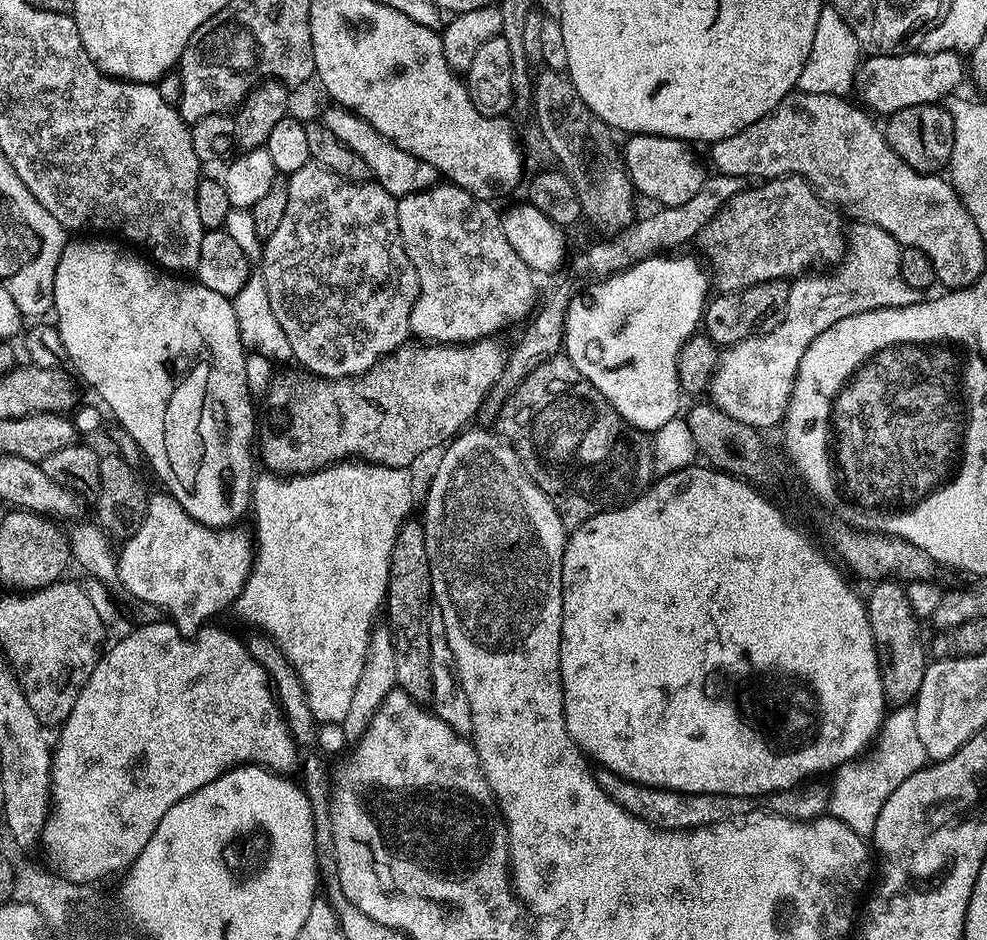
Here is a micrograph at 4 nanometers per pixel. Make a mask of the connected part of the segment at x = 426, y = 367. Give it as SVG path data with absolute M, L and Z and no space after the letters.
M485 338L467 344L409 342L388 356L383 356L369 372L360 376L327 380L325 376L299 374L273 383L267 393L266 404L274 404L274 400L280 396L280 385L286 388L286 394L304 392L302 402L308 402L310 406L302 406L302 410L312 410L314 416L314 446L296 442L298 450L262 448L262 462L270 462L270 466L274 466L274 474L279 474L284 468L314 472L314 466L327 468L330 464L339 464L349 458L391 468L411 469L419 456L426 455L431 448L439 449L447 445L475 421L472 419L476 412L478 416L483 409L484 401L492 393L492 387L499 382L508 362L509 353L498 341L496 338Z

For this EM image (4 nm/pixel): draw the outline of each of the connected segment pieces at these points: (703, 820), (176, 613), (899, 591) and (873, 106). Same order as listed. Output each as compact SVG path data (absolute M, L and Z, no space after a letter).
M601 771L598 779L600 784L624 807L627 812L654 824L658 828L674 828L687 830L702 828L706 824L717 824L719 820L730 820L743 817L754 804L751 796L723 796L722 794L694 794L693 792L674 792L663 786L645 786L636 784L632 780L625 780L623 776L616 776L612 772Z
M153 507L135 534L123 541L116 579L134 599L161 608L183 636L195 636L215 612L235 605L252 572L254 544L249 533L228 536L232 534L201 524L193 526L172 508Z
M895 578L875 581L871 585L872 593L867 593L868 617L870 630L876 639L876 652L880 655L880 667L884 673L884 699L896 706L908 706L915 701L918 690L922 686L922 678L926 674L930 663L930 652L926 647L926 640L920 637L921 617L914 614L910 606L907 587Z
M908 52L905 56L893 54L890 56L869 55L868 61L858 68L859 103L869 113L881 112L884 118L892 113L918 106L919 104L934 104L943 101L943 96L951 97L963 80L966 80L966 60L959 52Z

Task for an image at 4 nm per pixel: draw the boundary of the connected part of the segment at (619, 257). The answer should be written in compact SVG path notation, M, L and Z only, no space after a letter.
M712 174L707 177L698 194L690 201L678 206L657 207L657 212L649 216L641 215L629 228L621 229L614 240L604 240L601 244L592 244L580 253L572 262L572 276L583 282L605 280L617 272L642 262L648 256L655 256L665 250L676 250L679 244L687 240L695 241L700 232L715 216L728 206L728 203L744 191L745 181L738 176Z

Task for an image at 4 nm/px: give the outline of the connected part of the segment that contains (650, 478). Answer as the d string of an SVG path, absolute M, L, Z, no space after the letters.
M557 354L551 356L546 362L539 364L525 378L524 383L509 394L498 415L495 417L494 423L496 423L494 425L495 431L512 445L516 456L520 460L520 463L524 465L524 469L527 470L531 480L552 499L554 506L558 510L558 514L562 518L565 529L575 530L582 528L587 520L594 518L598 514L613 512L615 508L623 508L624 505L639 499L641 494L647 488L651 488L654 483L656 467L654 466L654 454L652 453L652 436L649 433L643 432L641 428L635 428L633 424L625 424L624 419L614 410L614 406L610 406L608 399L569 362L567 355Z

